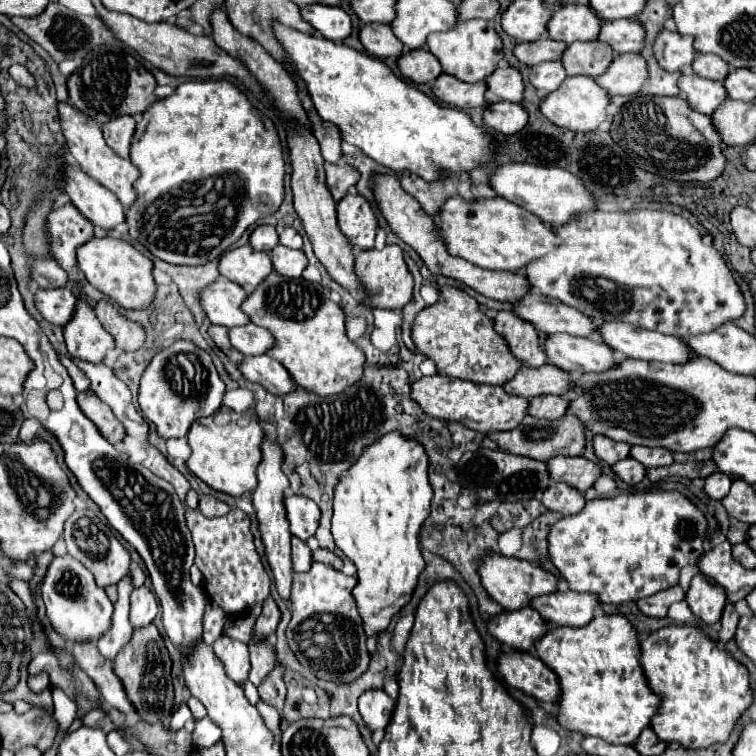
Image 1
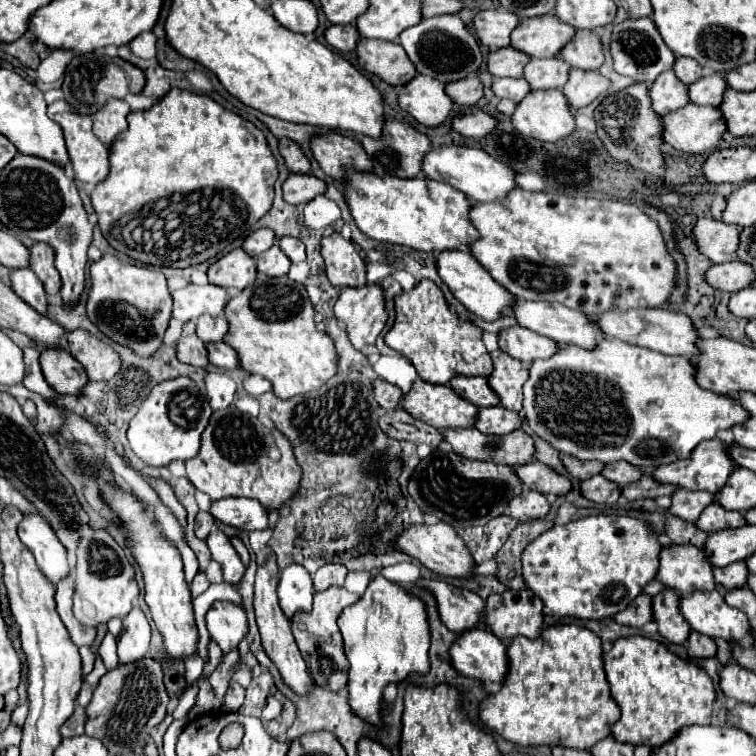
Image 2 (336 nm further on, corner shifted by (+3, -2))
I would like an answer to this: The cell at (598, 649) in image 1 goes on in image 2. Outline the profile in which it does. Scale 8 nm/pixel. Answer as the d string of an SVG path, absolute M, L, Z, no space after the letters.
M552 625L544 627L540 637L526 639L514 637L506 647L508 673L502 681L502 689L494 695L484 697L480 703L480 719L486 727L494 729L504 739L518 745L562 745L574 749L590 749L594 743L610 735L608 725L618 721L620 709L610 697L604 665L602 665L602 645L600 637L578 625Z

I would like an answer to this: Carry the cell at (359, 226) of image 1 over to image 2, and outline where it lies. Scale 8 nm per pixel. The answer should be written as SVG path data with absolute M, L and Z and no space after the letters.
M340 233L322 237L322 257L326 265L326 275L334 287L366 285L366 271L360 251Z

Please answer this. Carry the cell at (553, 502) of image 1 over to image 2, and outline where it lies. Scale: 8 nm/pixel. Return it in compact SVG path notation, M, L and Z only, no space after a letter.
M524 489L518 497L510 499L506 515L518 519L518 521L530 521L530 519L544 519L550 511L550 503L544 495Z

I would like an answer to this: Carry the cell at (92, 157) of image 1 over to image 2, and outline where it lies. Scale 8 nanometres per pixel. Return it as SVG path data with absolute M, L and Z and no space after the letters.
M64 99L48 105L48 117L54 119L64 131L66 149L70 155L70 163L74 167L74 175L84 183L100 183L108 175L108 147L102 145L102 141L98 141L98 137L92 133L92 119L86 115L78 115Z

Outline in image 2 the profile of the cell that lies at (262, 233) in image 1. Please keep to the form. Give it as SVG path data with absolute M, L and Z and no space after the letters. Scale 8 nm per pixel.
M258 229L254 231L250 237L246 237L242 249L248 253L248 255L260 255L262 251L270 249L274 245L274 231L272 229Z

